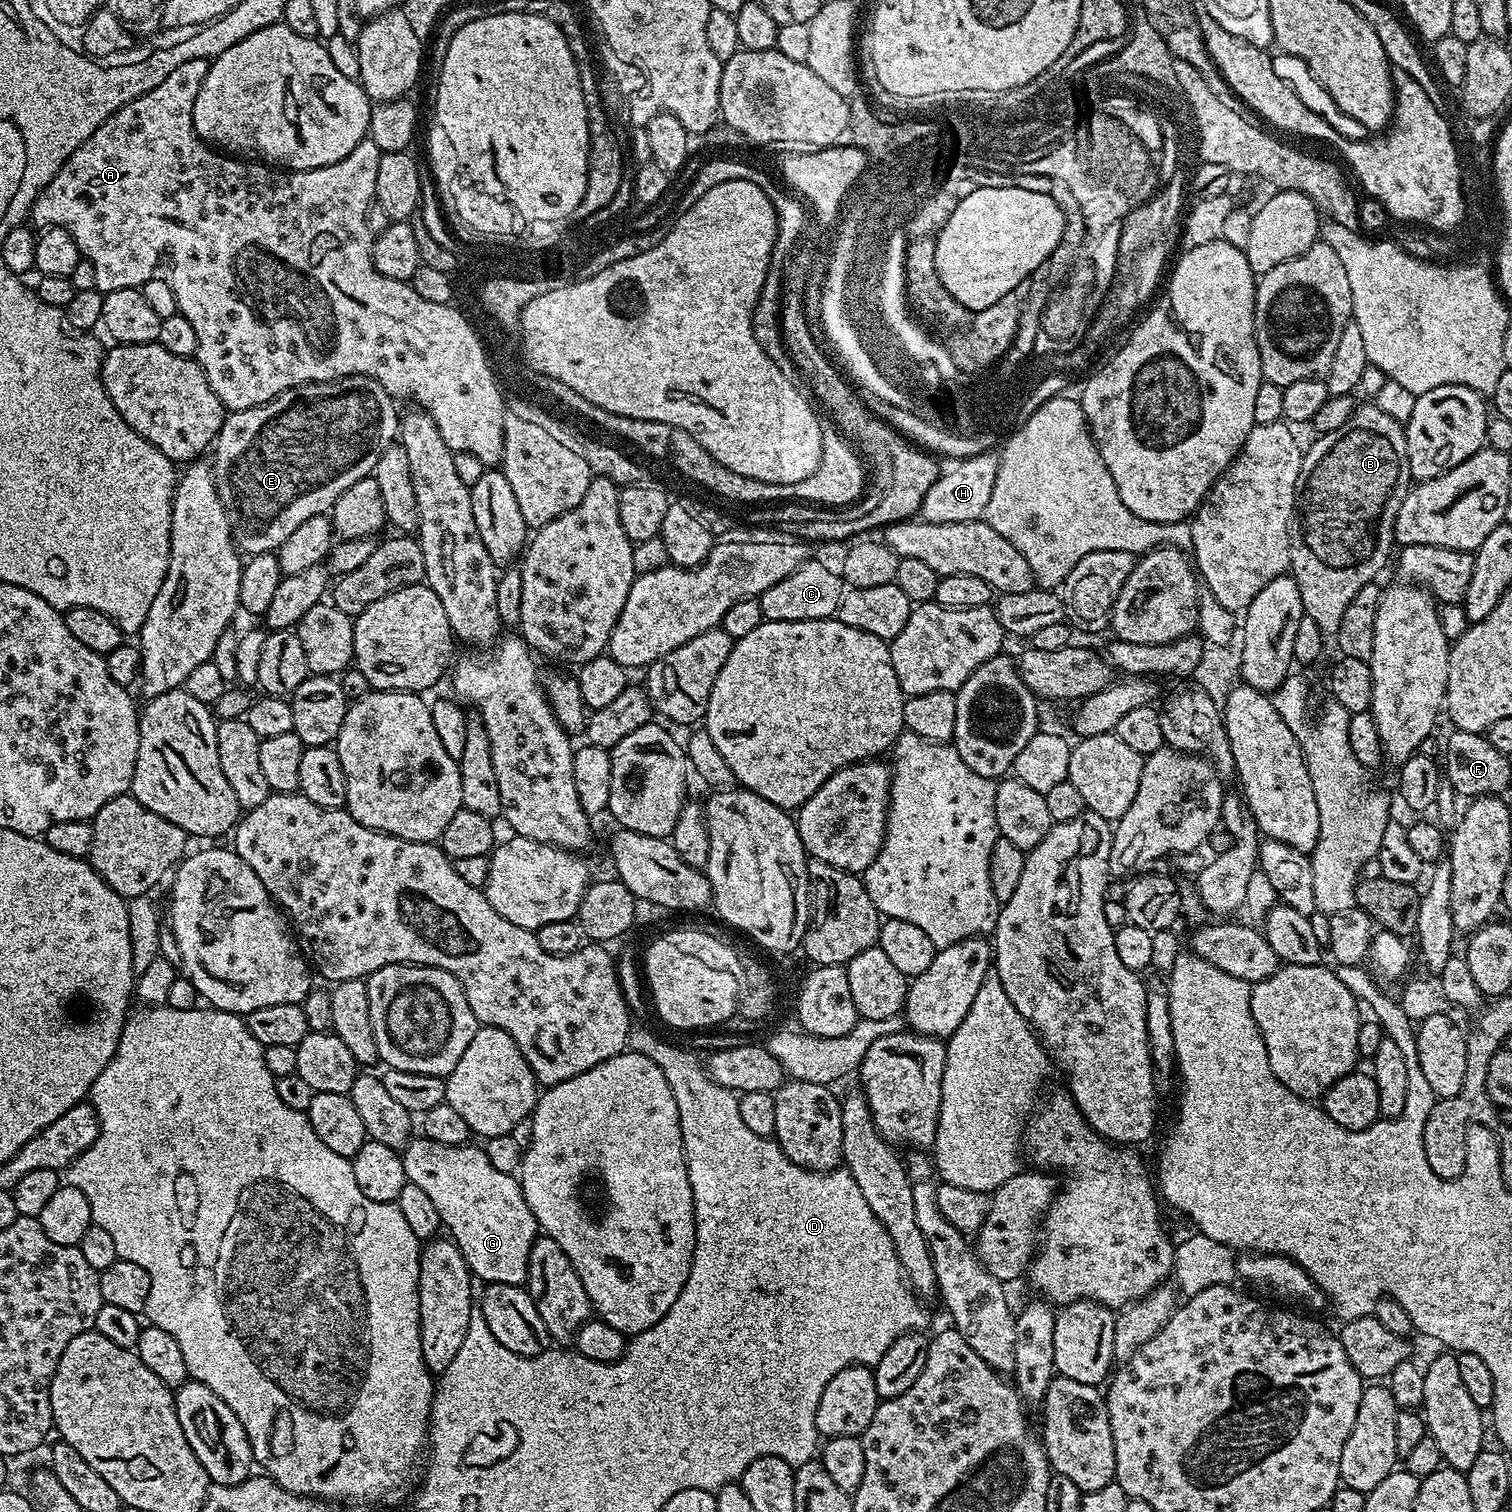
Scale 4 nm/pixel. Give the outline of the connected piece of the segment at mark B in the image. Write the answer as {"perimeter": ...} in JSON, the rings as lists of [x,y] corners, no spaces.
{"perimeter":[[[1366,402],[1361,406],[1353,407],[1352,416],[1338,430],[1317,435],[1316,441],[1312,445],[1307,445],[1303,453],[1304,461],[1298,474],[1296,483],[1296,512],[1300,525],[1291,529],[1292,549],[1290,550],[1290,575],[1298,582],[1298,594],[1302,594],[1302,606],[1304,615],[1309,616],[1317,623],[1318,630],[1324,638],[1335,638],[1338,634],[1338,622],[1342,622],[1342,613],[1346,611],[1346,606],[1350,606],[1350,601],[1354,599],[1354,594],[1362,590],[1362,586],[1373,583],[1377,579],[1376,575],[1384,568],[1384,563],[1388,560],[1392,548],[1394,552],[1394,522],[1398,518],[1398,509],[1406,498],[1408,489],[1413,487],[1414,481],[1410,474],[1410,462],[1408,461],[1408,451],[1406,450],[1406,438],[1404,437],[1405,425],[1396,421],[1394,418],[1380,410],[1375,402]]]}

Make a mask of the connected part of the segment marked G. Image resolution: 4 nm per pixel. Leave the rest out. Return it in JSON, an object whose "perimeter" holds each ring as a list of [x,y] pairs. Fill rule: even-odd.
{"perimeter":[[[409,1139],[402,1149],[404,1179],[430,1194],[430,1202],[441,1212],[441,1225],[468,1259],[468,1271],[477,1281],[523,1285],[538,1225],[519,1179],[497,1170],[475,1143],[442,1146],[442,1142],[416,1139]]]}

